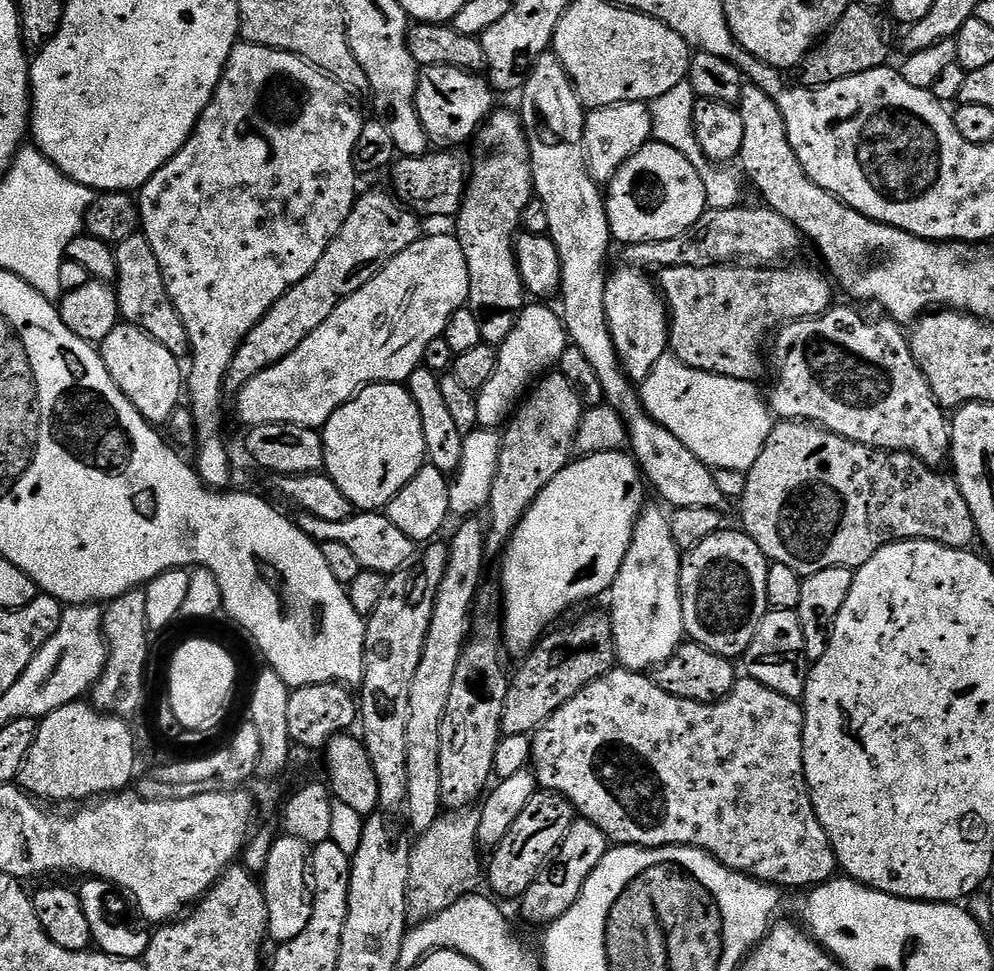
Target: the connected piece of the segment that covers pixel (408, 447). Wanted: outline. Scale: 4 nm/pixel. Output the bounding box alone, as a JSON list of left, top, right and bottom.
[322,384,426,509]

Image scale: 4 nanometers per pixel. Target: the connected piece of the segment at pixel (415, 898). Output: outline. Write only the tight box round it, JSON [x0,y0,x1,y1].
[408,810,482,922]

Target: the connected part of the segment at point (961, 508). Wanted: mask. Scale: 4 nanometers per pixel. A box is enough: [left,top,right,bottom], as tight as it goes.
[738,420,977,578]

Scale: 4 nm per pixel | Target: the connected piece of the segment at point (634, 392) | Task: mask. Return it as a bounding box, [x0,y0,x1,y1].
[518,54,726,510]

